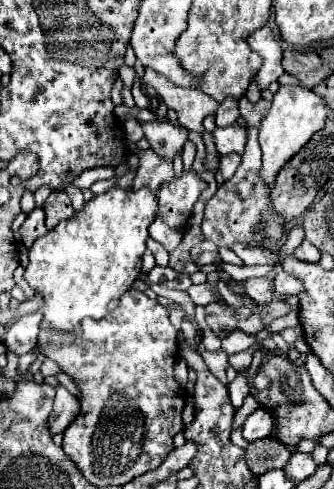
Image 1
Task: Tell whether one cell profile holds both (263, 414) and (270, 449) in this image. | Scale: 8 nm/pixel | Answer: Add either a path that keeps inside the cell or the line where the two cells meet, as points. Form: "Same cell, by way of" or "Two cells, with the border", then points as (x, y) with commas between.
Two cells, with the border (250, 442), (254, 442), (256, 440), (266, 438), (267, 436), (274, 435)

